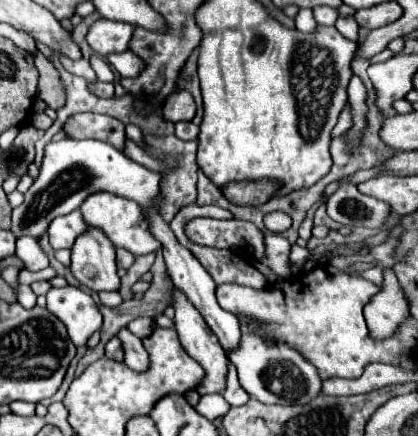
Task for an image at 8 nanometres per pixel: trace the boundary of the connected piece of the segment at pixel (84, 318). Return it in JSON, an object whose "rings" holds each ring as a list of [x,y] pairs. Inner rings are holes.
{"rings":[[[75,286],[51,288],[47,292],[47,308],[67,326],[75,346],[87,344],[103,322],[95,300]]]}

